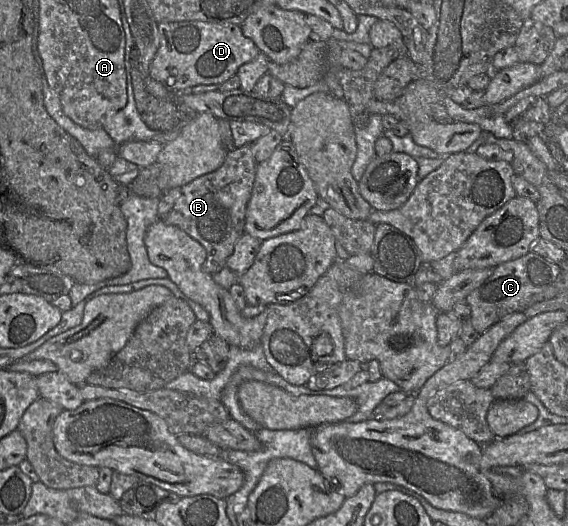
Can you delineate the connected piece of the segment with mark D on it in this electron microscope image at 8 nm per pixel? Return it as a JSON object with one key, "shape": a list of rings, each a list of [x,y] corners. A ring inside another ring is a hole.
{"shape":[[[203,21],[158,23],[159,48],[150,65],[150,76],[172,92],[190,92],[197,85],[220,84],[239,67],[255,59],[260,51],[244,36],[241,25]]]}

